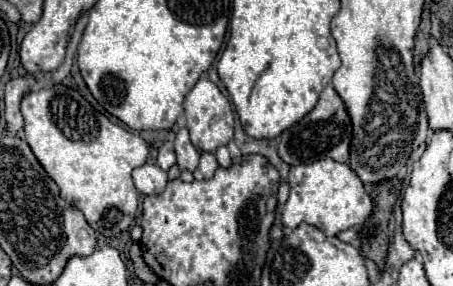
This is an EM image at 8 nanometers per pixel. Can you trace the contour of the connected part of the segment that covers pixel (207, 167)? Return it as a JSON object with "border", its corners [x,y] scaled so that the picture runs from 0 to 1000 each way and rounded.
{"border":[[[444,531],[444,559],[439,559],[439,580],[435,580],[435,601],[444,601],[444,615],[457,629],[470,615],[470,601],[479,594],[479,559],[475,559],[475,538],[470,531]]]}

